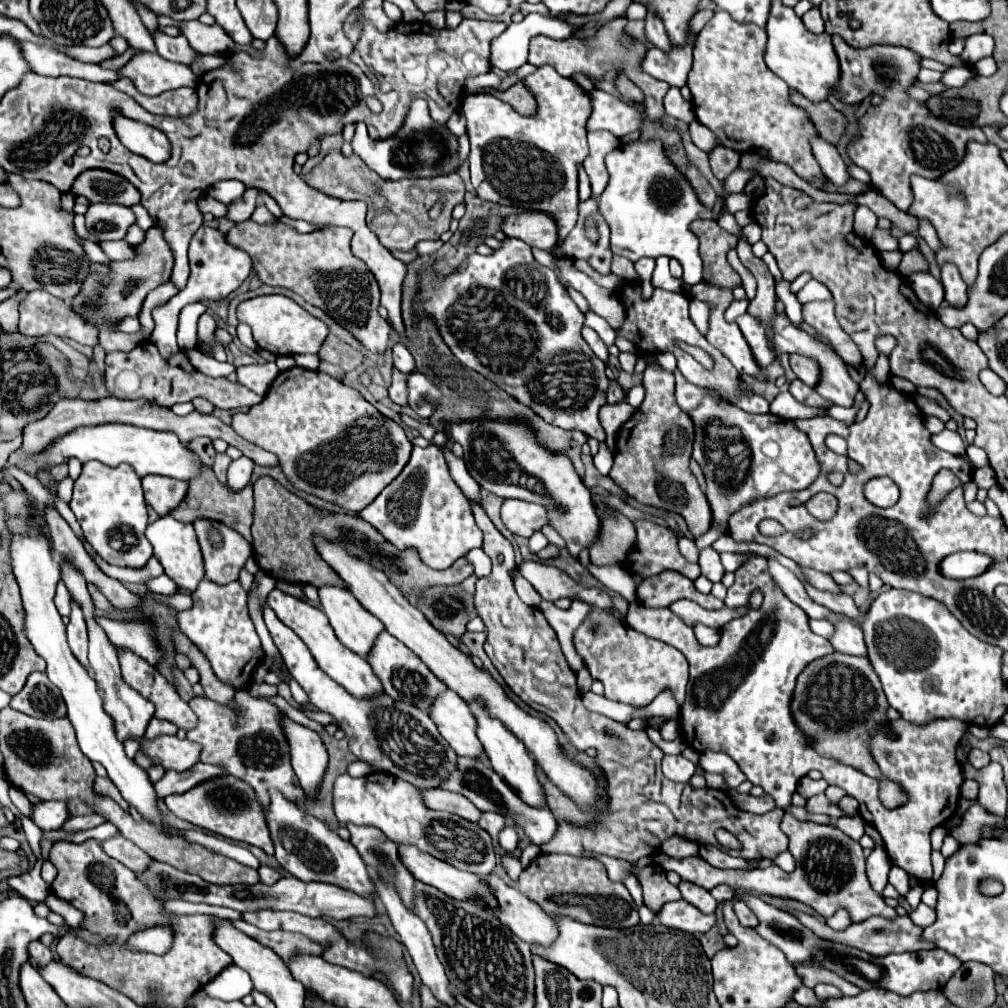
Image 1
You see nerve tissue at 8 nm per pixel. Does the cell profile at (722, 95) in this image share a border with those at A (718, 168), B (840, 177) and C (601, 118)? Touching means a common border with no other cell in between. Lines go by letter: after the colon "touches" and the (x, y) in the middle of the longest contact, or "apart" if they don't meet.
A: touches (729, 148)
B: touches (816, 159)
C: apart

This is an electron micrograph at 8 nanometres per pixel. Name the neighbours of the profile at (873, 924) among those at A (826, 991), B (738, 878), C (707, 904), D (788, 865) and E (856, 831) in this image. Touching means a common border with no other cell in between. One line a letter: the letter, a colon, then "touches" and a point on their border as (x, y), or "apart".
A: apart
B: touches (875, 916)
C: apart
D: apart
E: apart

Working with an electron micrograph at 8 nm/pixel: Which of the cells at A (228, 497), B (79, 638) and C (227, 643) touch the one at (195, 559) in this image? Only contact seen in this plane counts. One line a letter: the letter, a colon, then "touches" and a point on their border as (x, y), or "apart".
A: touches (179, 520)
B: apart
C: touches (198, 585)

